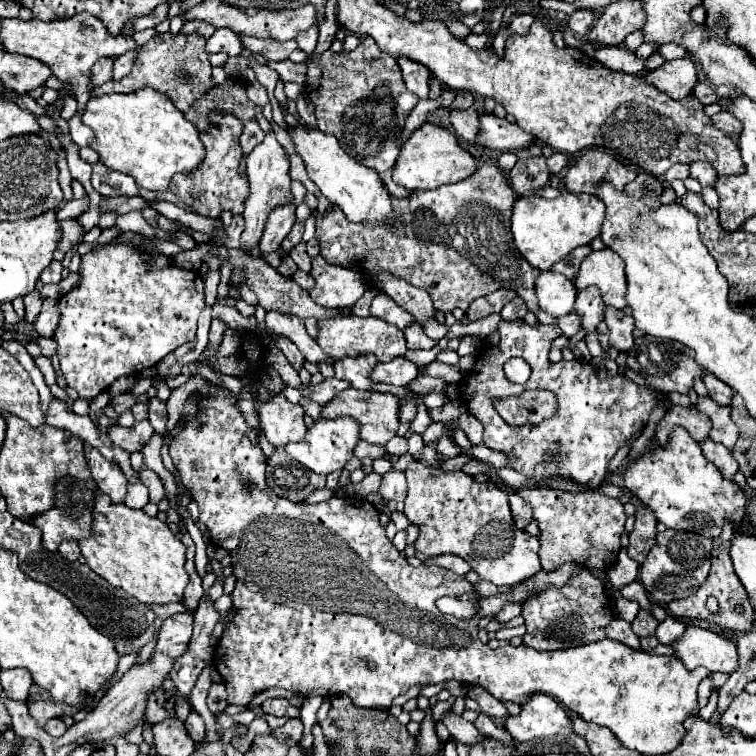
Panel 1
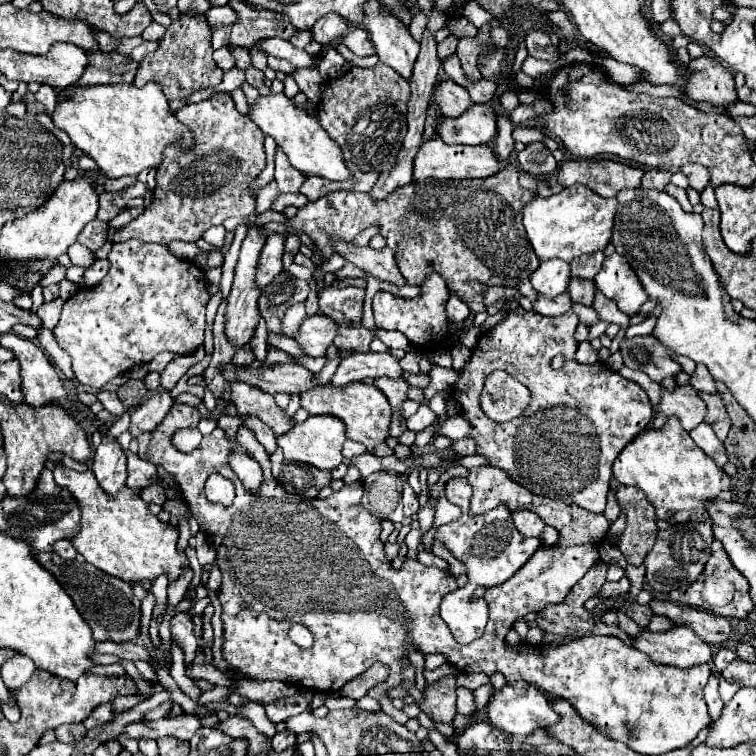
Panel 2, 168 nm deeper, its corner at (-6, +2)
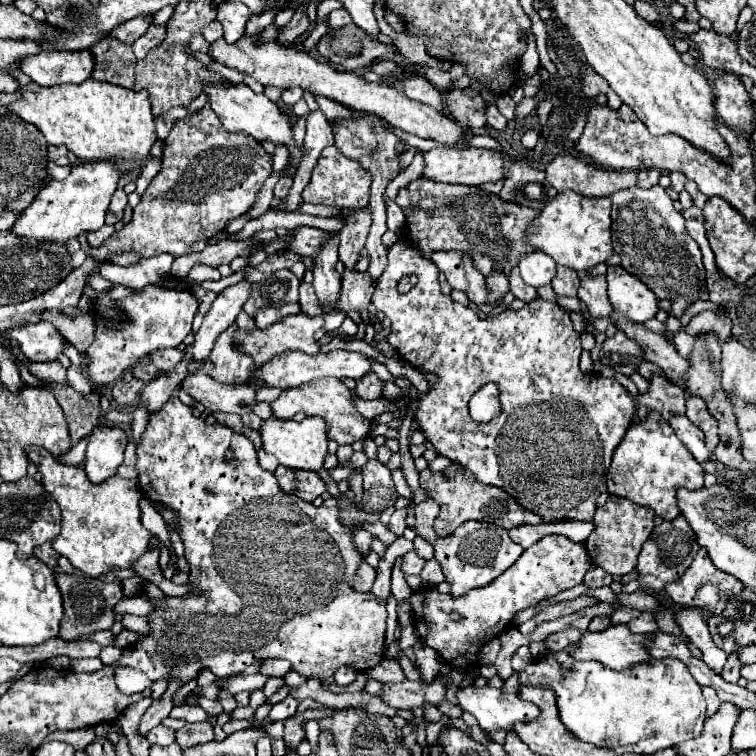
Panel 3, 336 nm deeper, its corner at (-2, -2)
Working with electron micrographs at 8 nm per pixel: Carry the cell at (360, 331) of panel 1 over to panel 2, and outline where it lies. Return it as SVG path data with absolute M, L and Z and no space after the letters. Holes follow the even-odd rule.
M316 314L316 316L308 316L298 334L296 334L296 342L302 346L302 350L308 356L324 356L328 346L332 344L334 336L336 336L336 322L332 322L332 318L324 316L324 314Z

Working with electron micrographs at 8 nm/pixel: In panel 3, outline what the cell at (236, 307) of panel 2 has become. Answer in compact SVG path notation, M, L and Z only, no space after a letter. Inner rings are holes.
M234 322L228 330L224 330L218 340L214 342L214 348L210 352L212 362L216 368L212 370L212 378L218 378L218 382L228 384L246 384L248 382L248 368L254 366L254 358L238 348L234 342L234 332L238 330L238 324Z

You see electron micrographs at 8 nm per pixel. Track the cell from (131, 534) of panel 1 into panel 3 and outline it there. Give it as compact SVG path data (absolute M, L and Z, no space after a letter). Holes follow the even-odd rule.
M30 446L28 458L36 462L42 472L42 482L48 494L60 504L62 532L52 542L60 556L66 556L74 568L86 576L102 576L114 570L134 568L136 560L148 552L152 534L140 522L140 498L142 490L138 480L124 480L120 476L108 478L100 486L92 484L80 466L64 466L48 450Z

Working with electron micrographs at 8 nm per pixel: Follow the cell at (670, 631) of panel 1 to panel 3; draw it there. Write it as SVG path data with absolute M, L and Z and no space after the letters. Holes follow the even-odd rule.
M640 614L640 618L628 622L628 628L634 632L634 634L654 634L658 630L658 624L656 620L652 618L652 614Z

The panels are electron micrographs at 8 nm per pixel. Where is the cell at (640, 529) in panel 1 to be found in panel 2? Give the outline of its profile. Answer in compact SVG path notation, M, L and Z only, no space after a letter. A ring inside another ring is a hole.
M616 486L616 500L626 514L626 528L616 546L628 564L640 566L658 532L654 506L646 500L644 492L634 486Z

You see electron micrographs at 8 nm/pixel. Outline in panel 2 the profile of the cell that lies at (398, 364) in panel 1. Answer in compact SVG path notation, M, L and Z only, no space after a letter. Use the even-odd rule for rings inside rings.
M368 352L368 354L348 354L338 364L338 370L330 378L334 386L344 386L350 382L360 382L364 378L400 378L402 368L390 352Z

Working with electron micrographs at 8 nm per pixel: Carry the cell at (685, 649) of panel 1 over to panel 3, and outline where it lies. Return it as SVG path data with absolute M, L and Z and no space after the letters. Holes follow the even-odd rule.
M626 624L610 626L604 632L584 632L576 642L576 660L596 660L612 670L626 670L644 662L650 662L652 656L646 650L648 636L636 636L628 630Z

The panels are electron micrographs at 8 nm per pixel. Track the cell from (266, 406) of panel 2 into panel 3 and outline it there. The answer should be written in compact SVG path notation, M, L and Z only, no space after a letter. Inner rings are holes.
M192 374L192 378L186 378L184 390L204 404L212 412L226 412L226 414L250 414L254 406L258 404L256 400L256 390L250 386L230 386L226 382L218 382L210 378L208 374Z

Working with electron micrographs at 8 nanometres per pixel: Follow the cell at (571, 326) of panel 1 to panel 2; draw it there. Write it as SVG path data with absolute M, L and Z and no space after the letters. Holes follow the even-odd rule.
M538 294L538 298L532 302L532 310L540 312L544 316L560 316L570 310L570 302L572 300L568 294L560 294L560 298L548 298L548 300L540 298L540 294Z

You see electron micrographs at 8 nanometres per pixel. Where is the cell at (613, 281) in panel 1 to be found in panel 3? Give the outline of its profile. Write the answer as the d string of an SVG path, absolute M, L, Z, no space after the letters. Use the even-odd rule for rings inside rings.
M608 266L606 272L608 298L616 312L624 314L632 322L644 322L658 312L656 296L638 278L632 278L622 266Z

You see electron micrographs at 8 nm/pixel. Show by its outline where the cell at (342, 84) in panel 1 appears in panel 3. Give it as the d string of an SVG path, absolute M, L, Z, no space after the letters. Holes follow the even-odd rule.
M350 110L352 118L336 118L332 120L332 132L334 132L334 146L348 158L356 160L364 170L368 170L372 174L372 186L370 186L370 206L372 206L372 228L370 228L370 236L366 242L368 254L370 254L370 266L368 266L368 274L372 280L376 280L384 268L386 268L386 254L388 250L382 246L380 238L386 232L386 206L382 200L384 188L396 178L396 174L400 172L398 166L398 156L396 156L396 142L398 138L394 136L394 132L390 132L390 124L386 120L382 120L376 114L368 114L368 112L360 112L360 110Z

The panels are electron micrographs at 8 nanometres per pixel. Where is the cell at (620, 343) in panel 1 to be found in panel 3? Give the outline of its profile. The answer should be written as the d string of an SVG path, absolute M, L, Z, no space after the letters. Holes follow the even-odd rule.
M582 276L582 284L578 290L578 298L586 304L592 318L610 318L612 304L606 294L606 278L604 276Z

